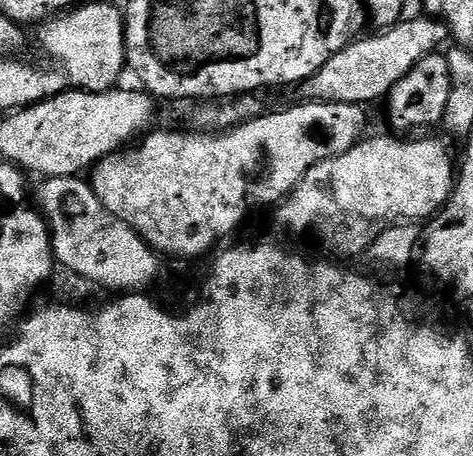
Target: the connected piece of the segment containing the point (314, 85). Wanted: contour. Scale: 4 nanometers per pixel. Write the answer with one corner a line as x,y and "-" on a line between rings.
420,17
421,18
415,20
410,20
410,18
404,19
392,28
376,33
375,35
377,36
371,38
362,37
352,41
335,54
321,70
315,72
310,79
300,84
299,91
301,91
302,94
300,97
307,102
361,104
367,106
370,105
369,102
373,102
379,98
381,100
389,96
392,87
395,86
421,58
432,55
438,49
436,47
449,38
447,26
444,22
434,17

